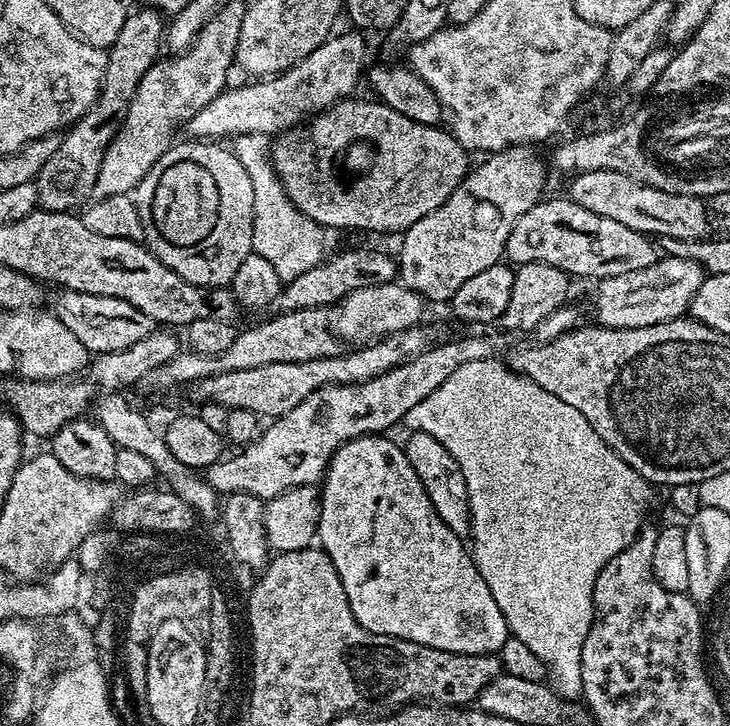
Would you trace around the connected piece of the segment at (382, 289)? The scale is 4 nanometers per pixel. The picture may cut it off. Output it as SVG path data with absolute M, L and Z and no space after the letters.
M399 282L382 286L366 286L345 296L334 308L334 331L341 341L375 342L396 332L417 327L424 316L426 301L423 296Z

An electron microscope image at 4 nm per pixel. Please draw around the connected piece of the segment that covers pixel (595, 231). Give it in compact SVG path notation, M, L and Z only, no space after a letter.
M541 199L514 222L514 230L510 230L504 247L504 256L513 265L546 262L558 266L558 270L568 273L569 277L589 276L592 282L599 282L618 274L646 270L646 266L656 263L657 245L644 233L630 230L630 226L622 226L622 222L602 218L602 214L594 214L573 200L548 199Z

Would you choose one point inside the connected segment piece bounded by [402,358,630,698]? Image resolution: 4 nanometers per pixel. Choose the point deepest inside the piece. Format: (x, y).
(547, 500)

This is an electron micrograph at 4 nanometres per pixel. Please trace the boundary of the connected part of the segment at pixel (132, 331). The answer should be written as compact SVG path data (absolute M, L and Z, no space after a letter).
M57 291L54 315L72 331L88 348L89 353L121 352L136 342L142 342L154 330L154 321L142 310L122 302L122 298L110 298L85 292Z

